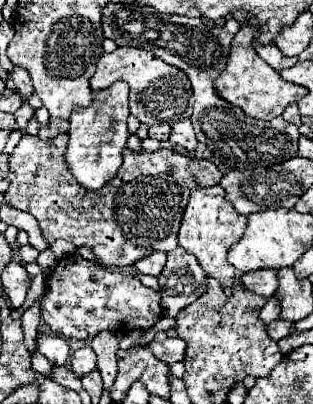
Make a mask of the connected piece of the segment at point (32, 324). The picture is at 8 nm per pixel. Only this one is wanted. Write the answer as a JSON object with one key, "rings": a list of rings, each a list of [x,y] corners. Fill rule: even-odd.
{"rings":[[[35,302],[31,308],[25,310],[25,314],[21,316],[21,324],[23,324],[23,332],[25,332],[25,346],[35,352],[35,344],[37,344],[37,328],[39,328],[41,316],[39,316],[39,302]]]}

